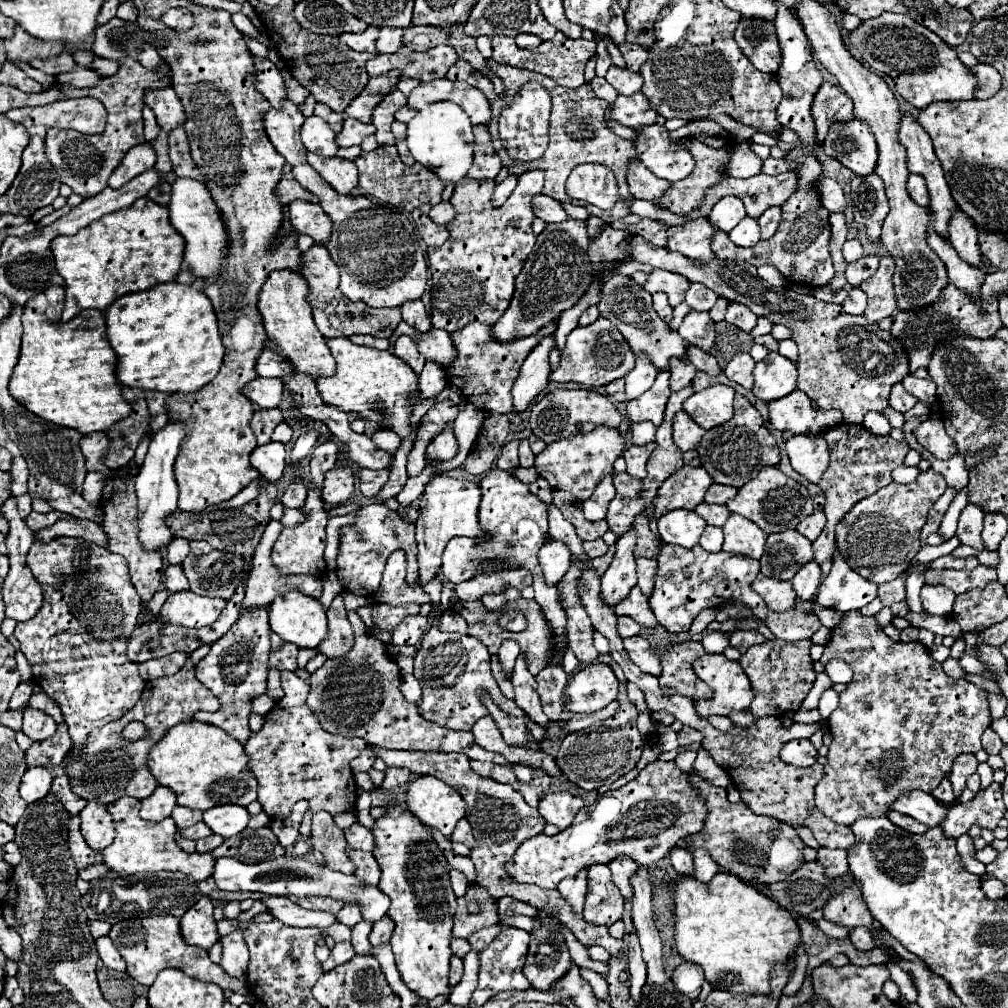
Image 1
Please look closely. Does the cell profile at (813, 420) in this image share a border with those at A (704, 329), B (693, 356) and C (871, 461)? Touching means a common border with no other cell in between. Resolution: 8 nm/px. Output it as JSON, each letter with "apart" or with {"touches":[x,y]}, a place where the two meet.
{"A":"apart","B":"apart","C":{"touches":[830,426]}}

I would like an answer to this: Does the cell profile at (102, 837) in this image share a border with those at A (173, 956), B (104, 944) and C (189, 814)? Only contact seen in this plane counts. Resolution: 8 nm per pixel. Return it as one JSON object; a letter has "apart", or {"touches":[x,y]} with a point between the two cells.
{"A":"apart","B":"apart","C":"apart"}

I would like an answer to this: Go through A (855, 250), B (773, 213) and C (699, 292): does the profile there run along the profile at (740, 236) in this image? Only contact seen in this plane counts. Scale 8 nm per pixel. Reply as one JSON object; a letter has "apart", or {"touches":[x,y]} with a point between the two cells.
{"A":"apart","B":{"touches":[759,229]},"C":"apart"}

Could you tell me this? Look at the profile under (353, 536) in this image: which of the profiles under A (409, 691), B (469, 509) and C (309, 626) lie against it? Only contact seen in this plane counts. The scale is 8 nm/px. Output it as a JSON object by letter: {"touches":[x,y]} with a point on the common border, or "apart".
{"A":"apart","B":{"touches":[417,553]},"C":"apart"}

